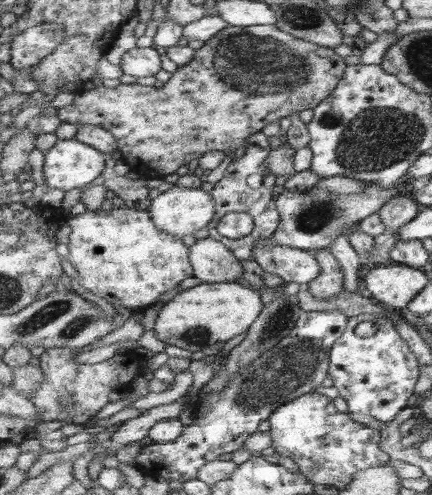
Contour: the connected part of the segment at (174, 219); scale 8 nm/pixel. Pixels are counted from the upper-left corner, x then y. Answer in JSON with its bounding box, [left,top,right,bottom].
[149,185,216,239]

